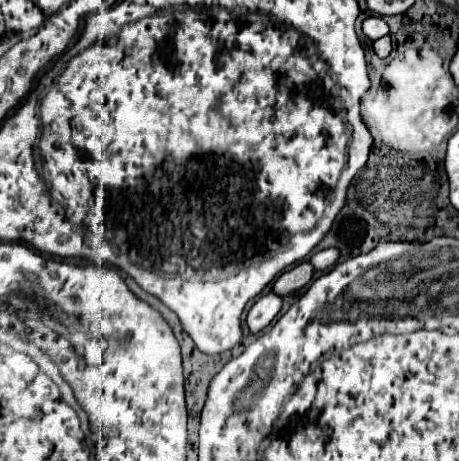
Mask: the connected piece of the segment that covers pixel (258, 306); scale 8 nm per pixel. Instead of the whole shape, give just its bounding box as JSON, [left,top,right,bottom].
[247,293,283,333]

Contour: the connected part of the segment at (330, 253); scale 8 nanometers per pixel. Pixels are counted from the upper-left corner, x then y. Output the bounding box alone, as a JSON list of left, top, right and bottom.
[311,249,339,269]

